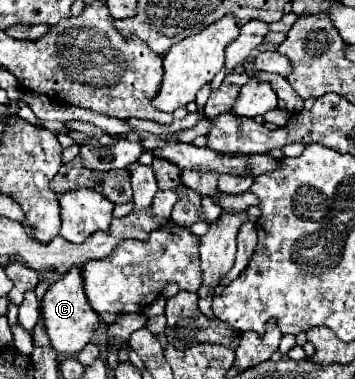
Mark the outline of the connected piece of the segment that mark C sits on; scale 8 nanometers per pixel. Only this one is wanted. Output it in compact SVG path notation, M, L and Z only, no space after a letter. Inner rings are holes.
M73 266L65 276L61 276L51 288L47 290L41 306L41 314L45 320L45 328L51 340L51 346L61 352L61 354L77 354L89 344L95 328L99 326L99 314L91 308L87 296L85 296L85 286L83 286L83 276L81 276L81 266Z

